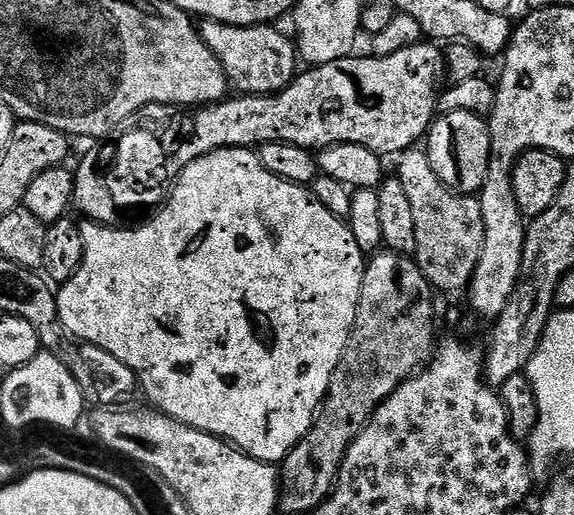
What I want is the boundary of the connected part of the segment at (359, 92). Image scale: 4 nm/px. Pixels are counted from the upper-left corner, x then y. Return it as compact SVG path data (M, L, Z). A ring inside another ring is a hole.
M420 43L409 47L405 51L397 51L397 55L385 55L377 57L374 55L366 55L367 57L355 57L356 55L348 55L337 59L333 63L325 63L308 68L308 73L300 72L295 80L280 91L280 93L249 93L246 95L231 95L221 101L216 101L213 105L205 105L196 108L194 111L160 111L158 108L151 107L146 110L145 119L139 119L134 122L135 126L143 127L147 131L147 135L153 139L153 143L157 143L157 149L161 149L161 155L167 155L169 159L169 173L178 178L185 167L189 167L189 163L193 163L199 157L204 157L207 153L212 153L218 149L250 149L258 147L265 143L273 143L274 141L284 141L290 145L296 145L302 149L318 151L327 149L331 145L360 145L361 147L369 147L369 151L380 155L398 155L405 150L418 146L420 142L426 138L431 122L437 116L437 98L441 92L441 84L439 85L439 77L445 73L445 53L438 44Z

